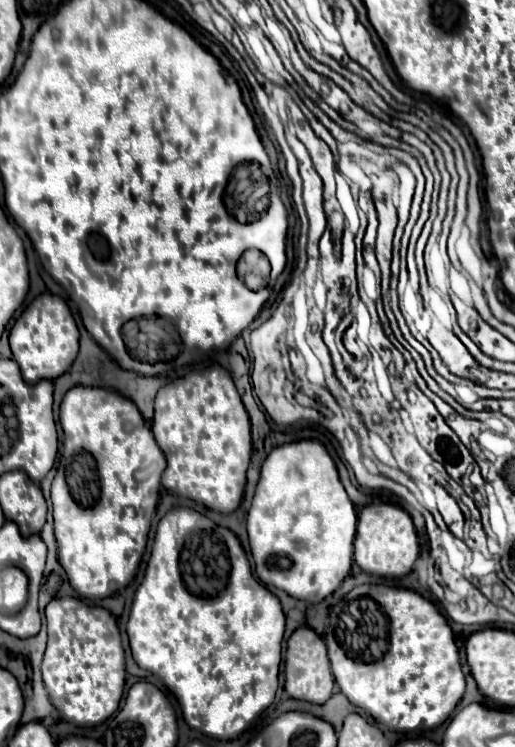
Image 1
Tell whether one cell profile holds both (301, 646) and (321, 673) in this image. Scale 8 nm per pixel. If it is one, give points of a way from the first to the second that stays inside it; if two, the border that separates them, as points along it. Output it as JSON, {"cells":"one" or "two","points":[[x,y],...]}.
{"cells":"one","points":[[312,661]]}

